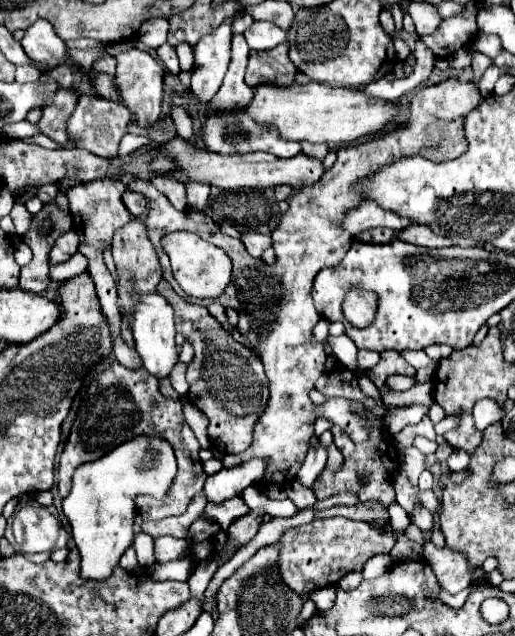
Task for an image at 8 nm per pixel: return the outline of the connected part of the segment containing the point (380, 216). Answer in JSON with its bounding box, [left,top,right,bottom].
[342,200,412,236]

